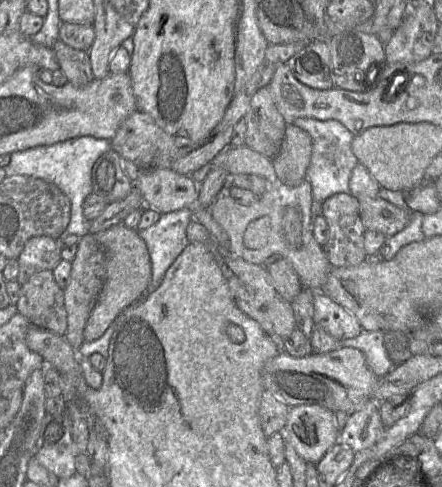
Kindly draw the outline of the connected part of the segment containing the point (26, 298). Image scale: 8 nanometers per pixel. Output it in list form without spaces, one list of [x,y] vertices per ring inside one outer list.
[[[51,270],[37,272],[21,285],[16,309],[30,325],[60,336],[67,332],[64,291],[58,286]]]

